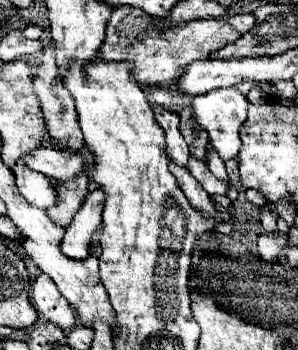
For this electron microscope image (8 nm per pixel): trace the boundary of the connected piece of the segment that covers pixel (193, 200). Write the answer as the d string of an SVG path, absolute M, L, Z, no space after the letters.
M170 160L168 166L170 166L170 172L176 176L176 180L178 180L184 196L188 198L188 202L190 202L198 212L216 212L214 204L210 202L210 196L204 192L204 188L202 188L202 186L198 184L198 180L190 174L188 168L178 166L178 164L172 162L172 160Z

